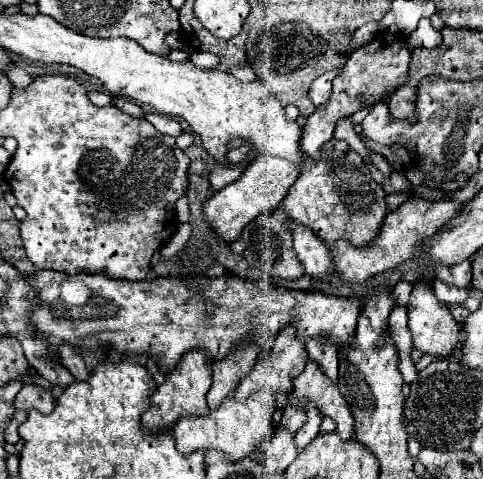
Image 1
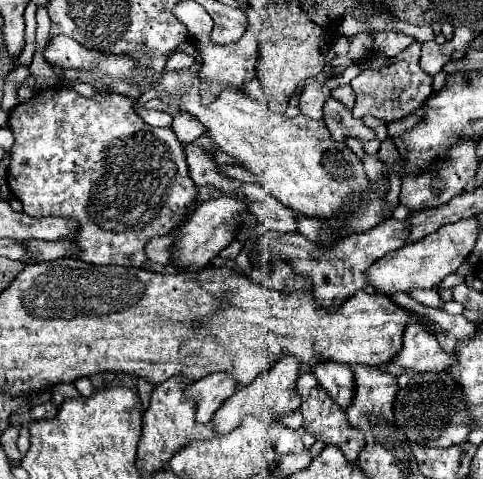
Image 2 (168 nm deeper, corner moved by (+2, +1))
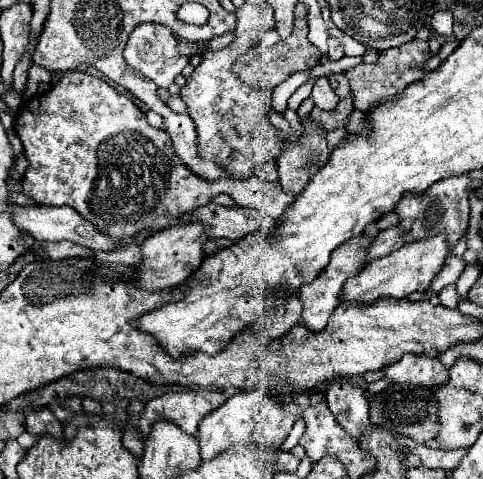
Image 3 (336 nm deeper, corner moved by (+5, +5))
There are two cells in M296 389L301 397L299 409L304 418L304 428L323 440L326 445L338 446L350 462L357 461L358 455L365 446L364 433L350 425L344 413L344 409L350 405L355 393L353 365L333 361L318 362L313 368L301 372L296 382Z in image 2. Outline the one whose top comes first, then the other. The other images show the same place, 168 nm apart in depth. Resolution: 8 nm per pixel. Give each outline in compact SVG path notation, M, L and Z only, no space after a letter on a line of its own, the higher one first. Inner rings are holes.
M321 361L310 370L318 379L322 389L335 400L335 405L340 406L342 410L350 405L355 393L353 365Z
M310 369L301 372L296 382L296 389L301 397L299 409L304 418L304 428L315 437L323 440L326 445L338 446L338 449L350 462L357 461L358 455L365 446L364 433L359 428L350 425L344 410L335 405L335 400L327 394L326 390L322 389L321 384Z

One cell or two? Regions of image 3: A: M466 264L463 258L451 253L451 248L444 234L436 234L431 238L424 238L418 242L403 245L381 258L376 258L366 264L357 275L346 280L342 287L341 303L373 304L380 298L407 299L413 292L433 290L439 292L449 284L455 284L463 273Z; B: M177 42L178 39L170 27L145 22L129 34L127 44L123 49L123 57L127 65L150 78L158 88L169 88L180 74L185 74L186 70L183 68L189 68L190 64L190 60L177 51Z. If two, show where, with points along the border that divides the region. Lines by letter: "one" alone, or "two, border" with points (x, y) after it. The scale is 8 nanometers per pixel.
A: two, border (450, 253), (428, 283), (428, 289)
B: one

